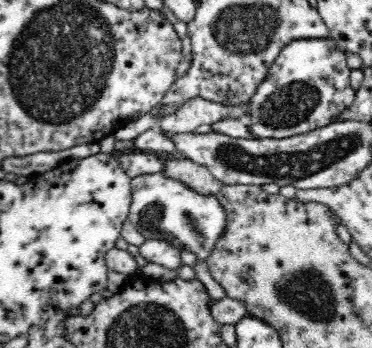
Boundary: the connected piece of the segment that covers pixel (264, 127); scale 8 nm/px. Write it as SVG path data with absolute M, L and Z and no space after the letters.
M295 39L278 53L268 69L268 76L248 99L246 116L249 123L246 126L256 139L284 139L305 134L337 121L337 117L355 100L355 93L356 89L350 84L350 68L346 64L346 56L334 39Z

